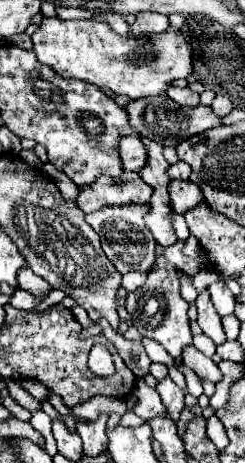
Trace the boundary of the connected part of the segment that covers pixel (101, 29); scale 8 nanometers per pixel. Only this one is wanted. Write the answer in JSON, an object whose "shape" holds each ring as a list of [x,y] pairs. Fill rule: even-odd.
{"shape":[[[45,17],[41,29],[31,35],[33,51],[37,59],[63,79],[81,79],[97,87],[109,87],[115,95],[127,95],[129,99],[163,95],[169,85],[181,77],[193,75],[191,35],[177,29],[167,29],[161,35],[119,35],[107,21],[77,19],[61,21]]]}

